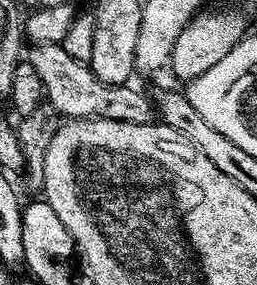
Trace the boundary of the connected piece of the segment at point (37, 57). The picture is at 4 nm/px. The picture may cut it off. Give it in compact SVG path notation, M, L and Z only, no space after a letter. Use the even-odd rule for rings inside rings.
M31 45L25 53L26 60L37 67L37 75L41 78L45 101L54 107L56 113L63 119L78 119L80 117L100 117L125 123L149 125L156 120L157 109L152 98L131 89L130 84L106 85L93 75L90 64L86 61L73 59L69 51L57 45Z

